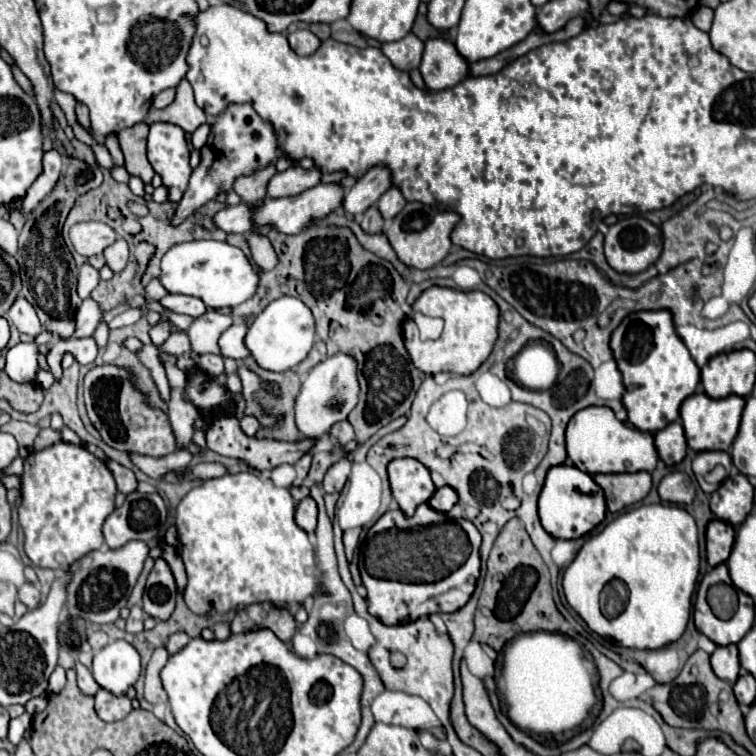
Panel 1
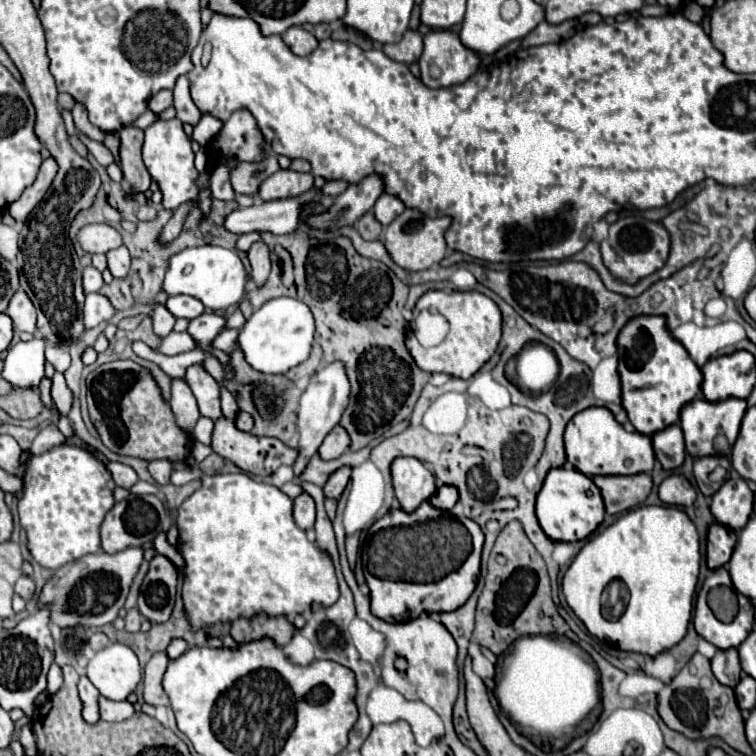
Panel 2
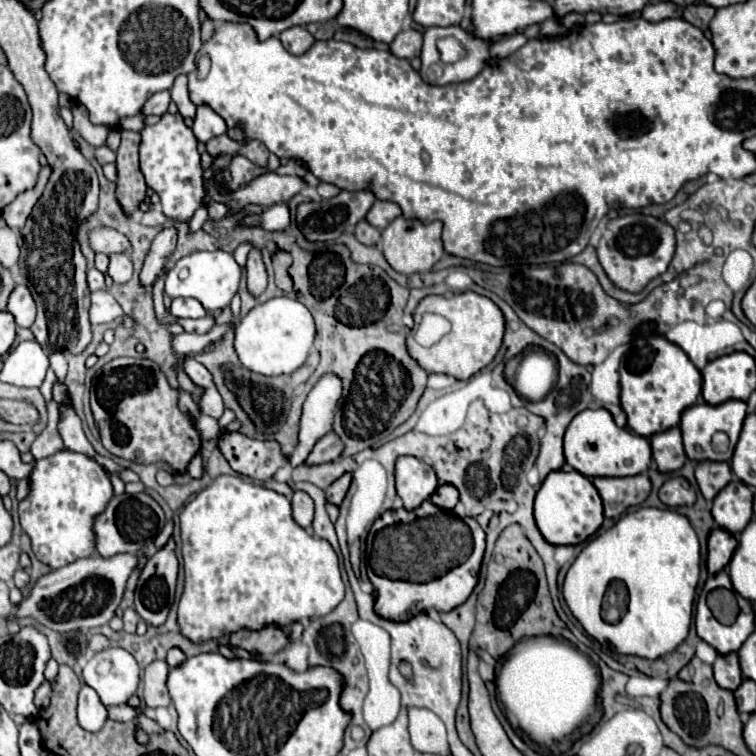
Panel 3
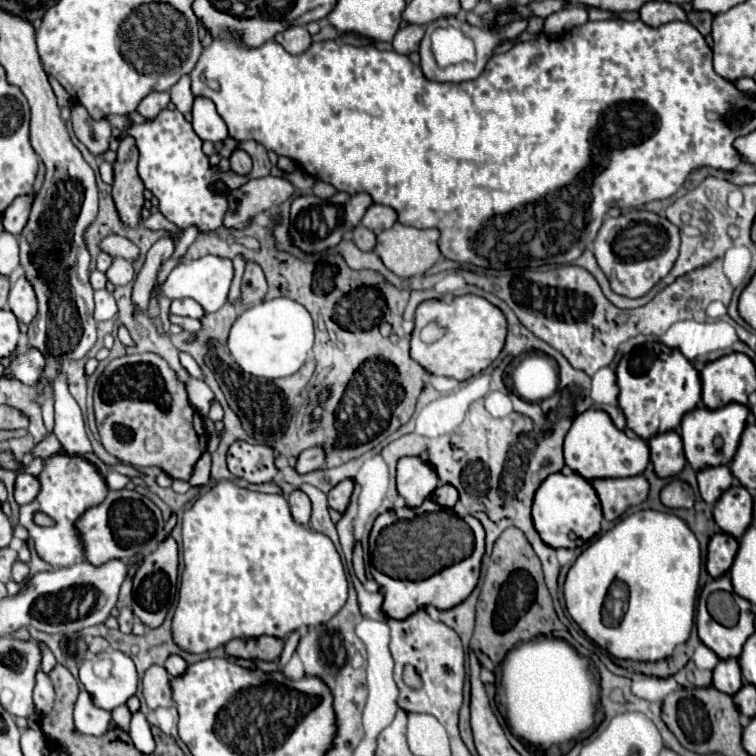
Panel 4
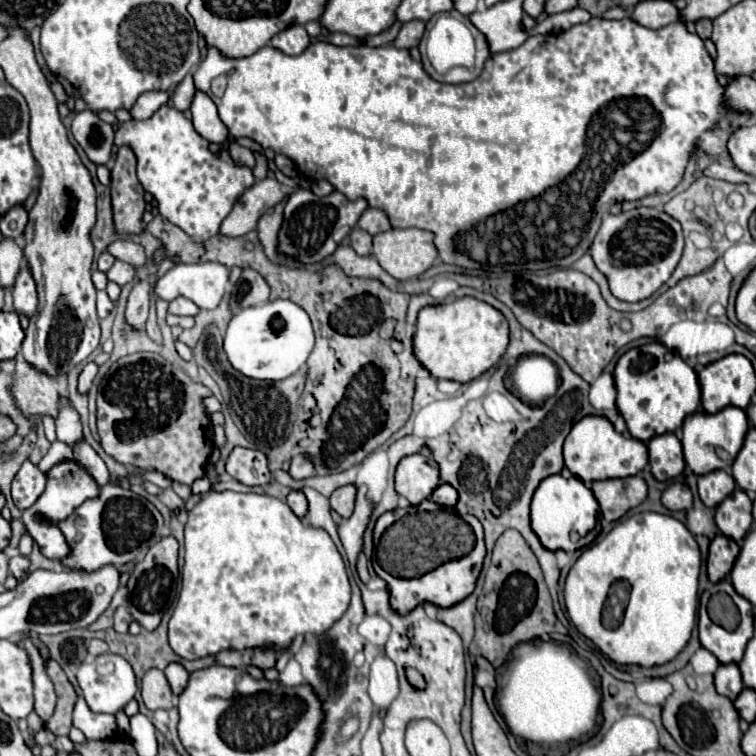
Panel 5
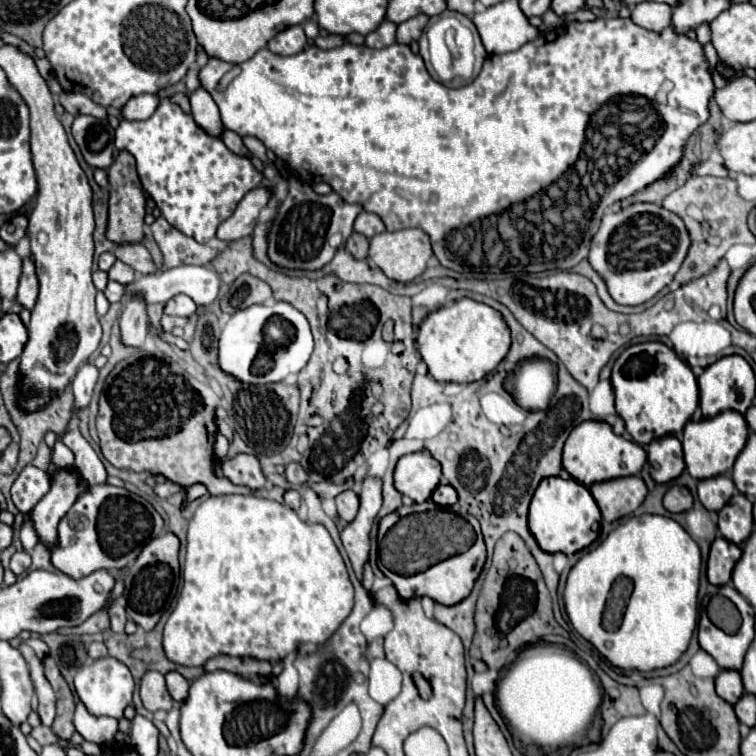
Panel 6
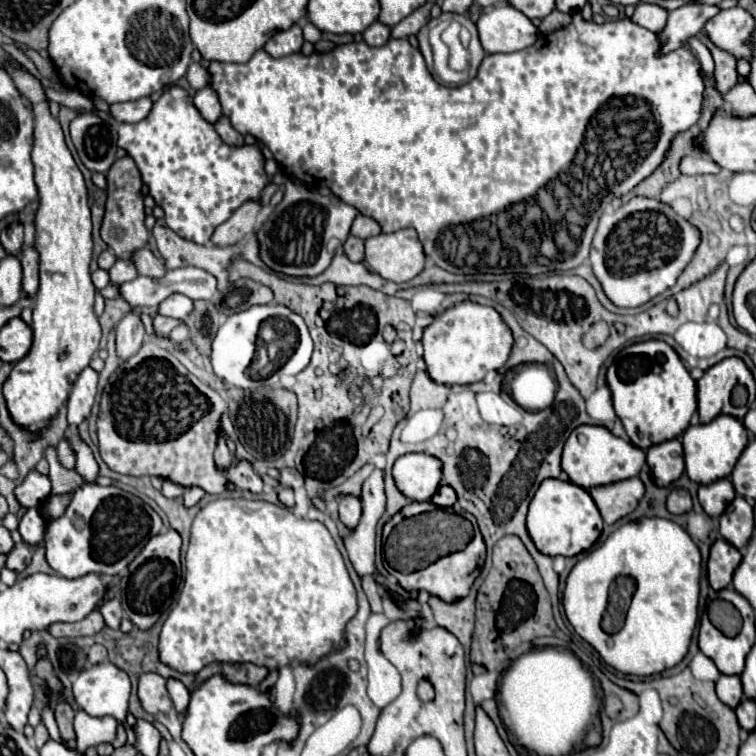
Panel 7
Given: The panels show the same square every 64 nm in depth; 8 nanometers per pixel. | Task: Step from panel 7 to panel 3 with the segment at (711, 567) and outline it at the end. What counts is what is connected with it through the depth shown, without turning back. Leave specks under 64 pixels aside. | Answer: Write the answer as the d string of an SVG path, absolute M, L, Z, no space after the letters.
M722 528L712 530L710 538L708 538L708 572L710 574L718 574L720 570L724 570L728 566L728 562L732 560L732 554L738 546L736 536L732 536L730 532L724 532Z

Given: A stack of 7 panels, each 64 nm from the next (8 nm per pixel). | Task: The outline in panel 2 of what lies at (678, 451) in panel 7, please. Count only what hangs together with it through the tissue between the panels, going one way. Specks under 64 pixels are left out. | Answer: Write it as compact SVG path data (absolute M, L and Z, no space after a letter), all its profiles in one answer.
M678 424L668 426L662 432L656 432L652 436L652 446L656 460L662 464L664 470L674 470L684 462L686 450L684 450L684 438Z

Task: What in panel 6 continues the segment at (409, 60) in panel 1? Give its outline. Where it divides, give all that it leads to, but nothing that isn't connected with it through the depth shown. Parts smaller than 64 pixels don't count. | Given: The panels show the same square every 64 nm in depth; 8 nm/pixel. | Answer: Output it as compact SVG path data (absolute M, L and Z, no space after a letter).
M418 14L402 24L398 24L398 30L396 30L396 42L402 42L402 44L410 44L412 40L418 40L424 26L428 24L428 16L426 14Z

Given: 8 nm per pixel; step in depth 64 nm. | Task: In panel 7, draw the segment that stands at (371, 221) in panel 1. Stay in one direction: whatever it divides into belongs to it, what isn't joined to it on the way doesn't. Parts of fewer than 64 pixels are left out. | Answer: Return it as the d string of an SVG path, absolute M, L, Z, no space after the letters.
M348 236L348 240L344 242L344 254L348 256L348 260L352 262L362 262L364 260L364 242L356 236Z

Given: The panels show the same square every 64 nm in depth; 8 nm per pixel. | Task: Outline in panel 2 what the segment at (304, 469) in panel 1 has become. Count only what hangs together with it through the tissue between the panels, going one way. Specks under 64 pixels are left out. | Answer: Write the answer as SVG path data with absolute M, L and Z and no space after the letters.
M330 364L322 370L318 370L308 388L304 390L302 398L300 398L300 410L298 410L298 434L300 434L300 440L298 440L298 458L294 462L294 472L296 476L306 468L308 460L316 454L316 448L322 444L324 436L338 424L340 420L340 412L344 412L344 408L348 406L348 400L350 400L350 388L348 388L348 378L346 378L346 372L344 372L344 366L342 364Z

